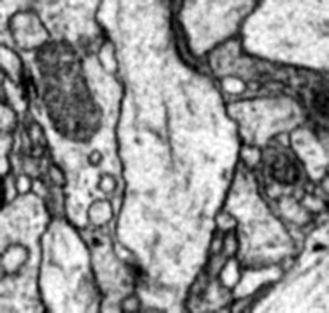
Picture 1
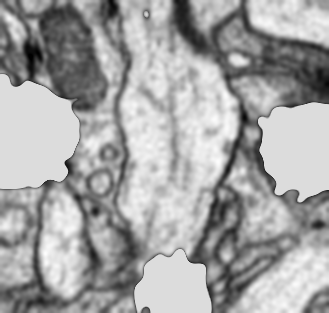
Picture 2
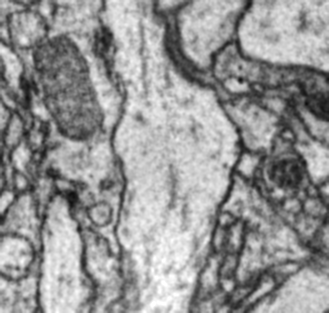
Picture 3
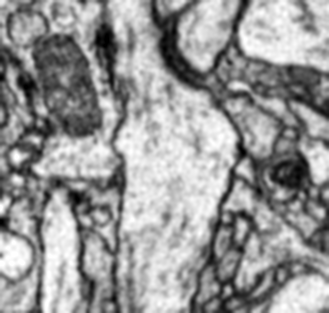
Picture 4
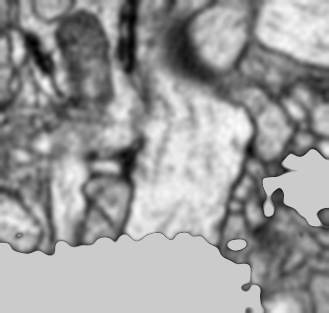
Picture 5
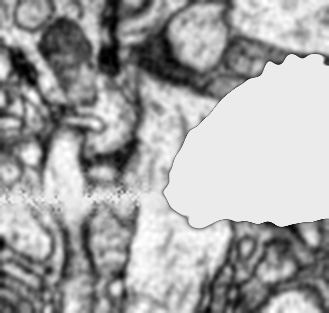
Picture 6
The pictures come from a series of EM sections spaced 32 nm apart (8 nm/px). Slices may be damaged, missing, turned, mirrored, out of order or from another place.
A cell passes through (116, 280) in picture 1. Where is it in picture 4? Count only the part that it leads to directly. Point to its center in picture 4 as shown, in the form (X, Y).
(97, 263)

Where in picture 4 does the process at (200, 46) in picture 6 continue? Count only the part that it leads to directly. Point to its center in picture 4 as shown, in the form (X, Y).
(202, 33)

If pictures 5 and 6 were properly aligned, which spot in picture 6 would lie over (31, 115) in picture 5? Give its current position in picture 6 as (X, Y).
(20, 126)

